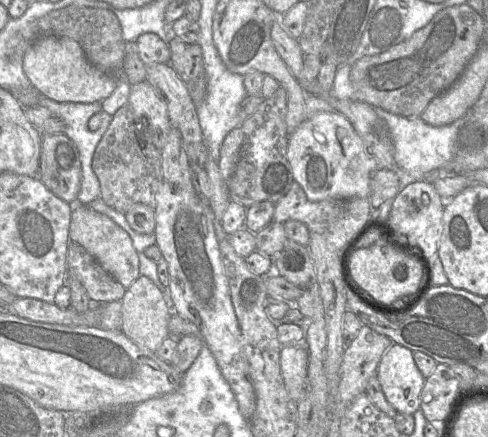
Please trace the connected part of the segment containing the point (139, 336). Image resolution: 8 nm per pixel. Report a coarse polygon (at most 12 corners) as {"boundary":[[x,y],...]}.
{"boundary":[[148,277],[126,289],[121,332],[155,353],[170,313]]}

